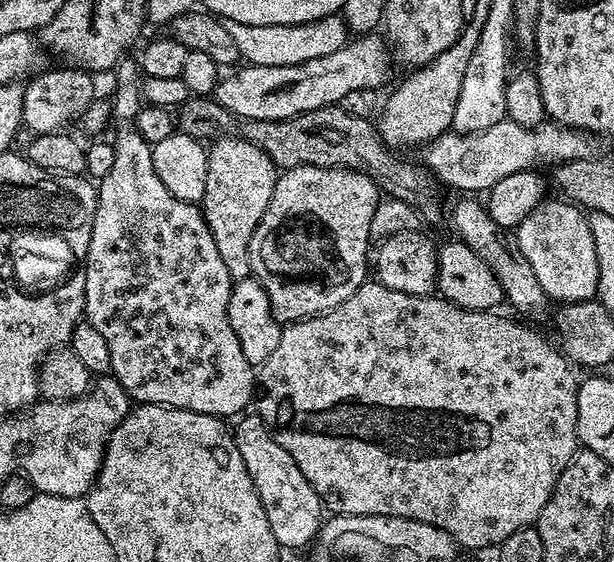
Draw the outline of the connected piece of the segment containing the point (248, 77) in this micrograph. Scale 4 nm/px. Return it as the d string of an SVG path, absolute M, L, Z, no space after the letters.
M361 35L331 55L295 63L294 66L245 63L233 71L238 73L230 77L229 74L222 76L217 83L215 99L225 108L226 113L237 119L282 121L300 113L315 111L319 107L344 102L348 93L379 88L389 77L389 53L391 57L391 49L384 36Z

